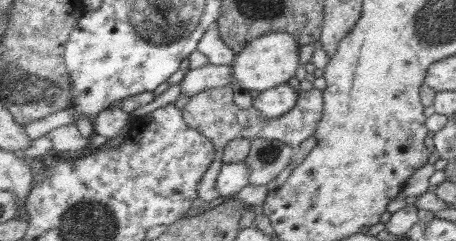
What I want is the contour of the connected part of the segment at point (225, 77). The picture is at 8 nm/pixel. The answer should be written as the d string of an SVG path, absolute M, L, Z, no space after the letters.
M208 65L202 68L188 68L188 72L179 82L181 95L190 98L203 90L208 90L214 87L224 87L228 85L235 88L236 80L232 76L232 68L226 65Z

